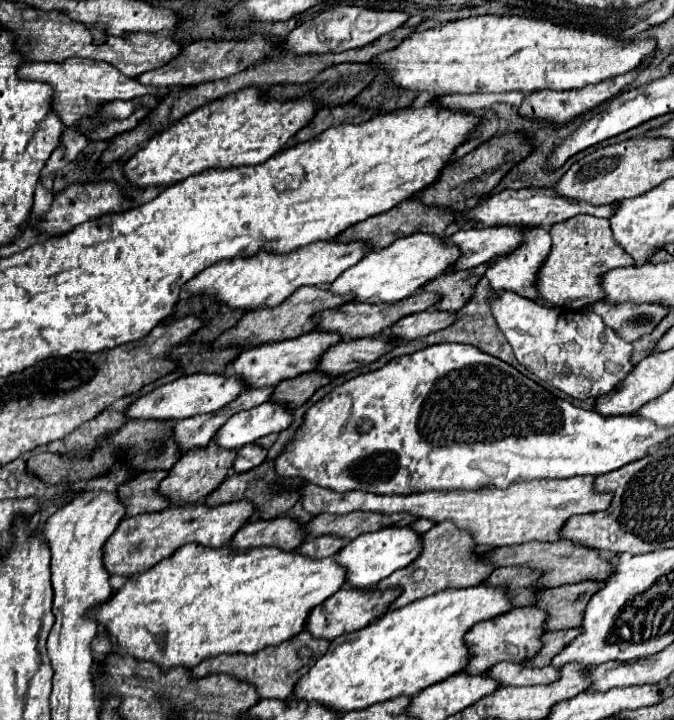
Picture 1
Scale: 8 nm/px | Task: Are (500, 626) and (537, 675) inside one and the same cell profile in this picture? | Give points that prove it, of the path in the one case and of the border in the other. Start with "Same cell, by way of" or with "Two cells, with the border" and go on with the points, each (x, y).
Two cells, with the border (485, 673), (493, 665), (499, 664), (500, 662), (521, 663)

